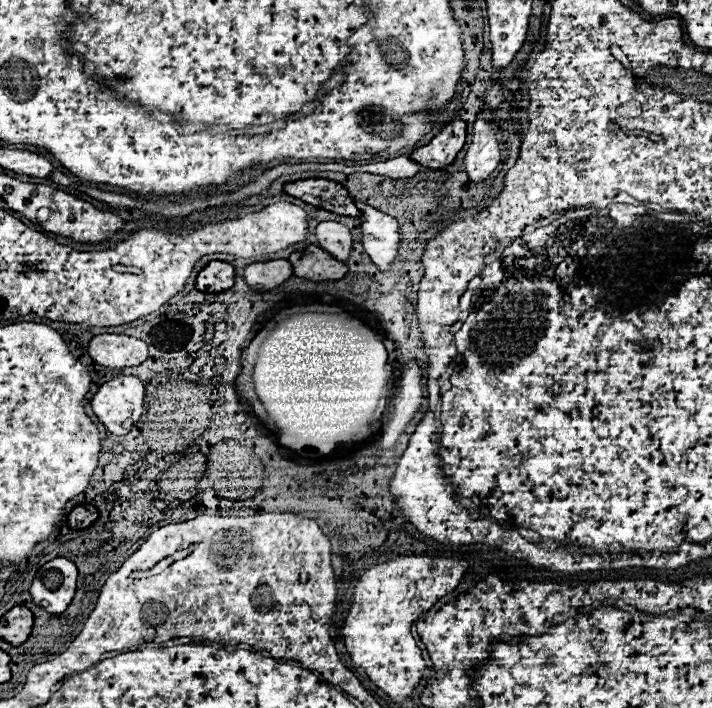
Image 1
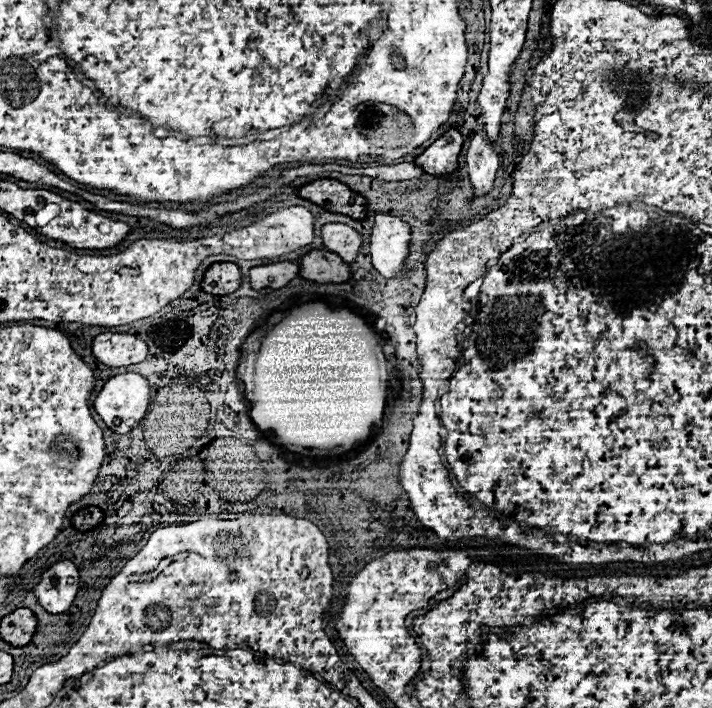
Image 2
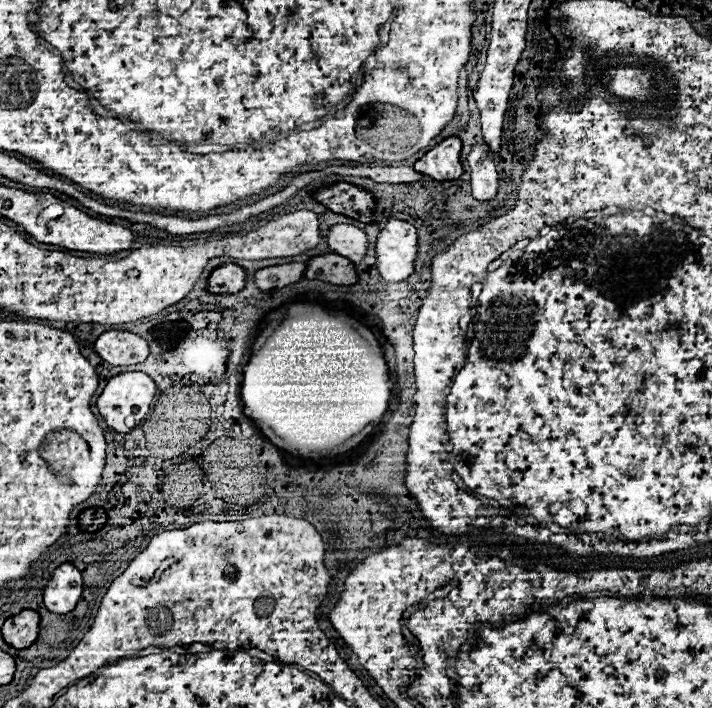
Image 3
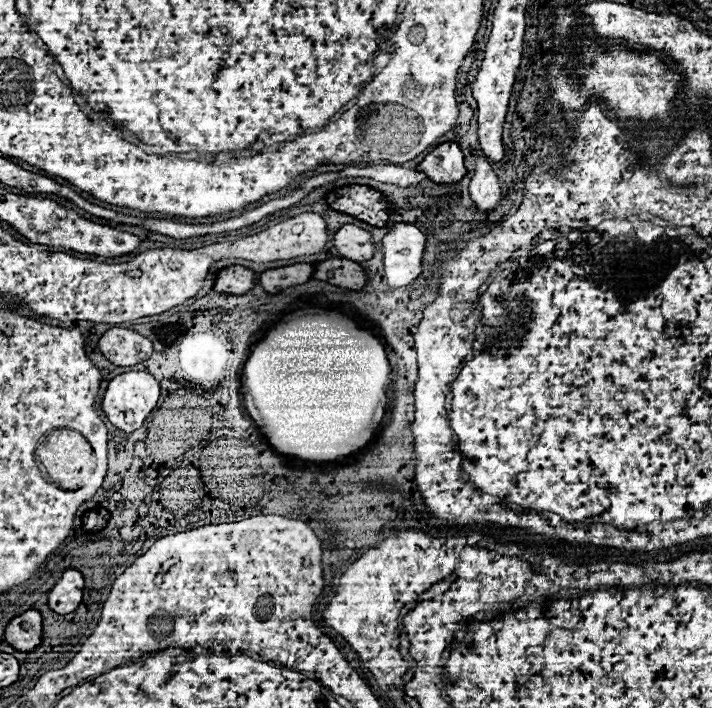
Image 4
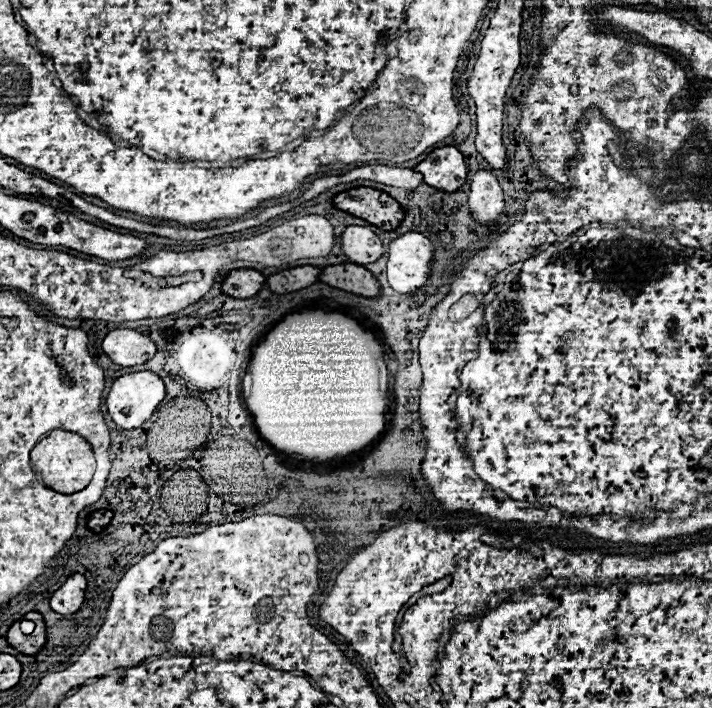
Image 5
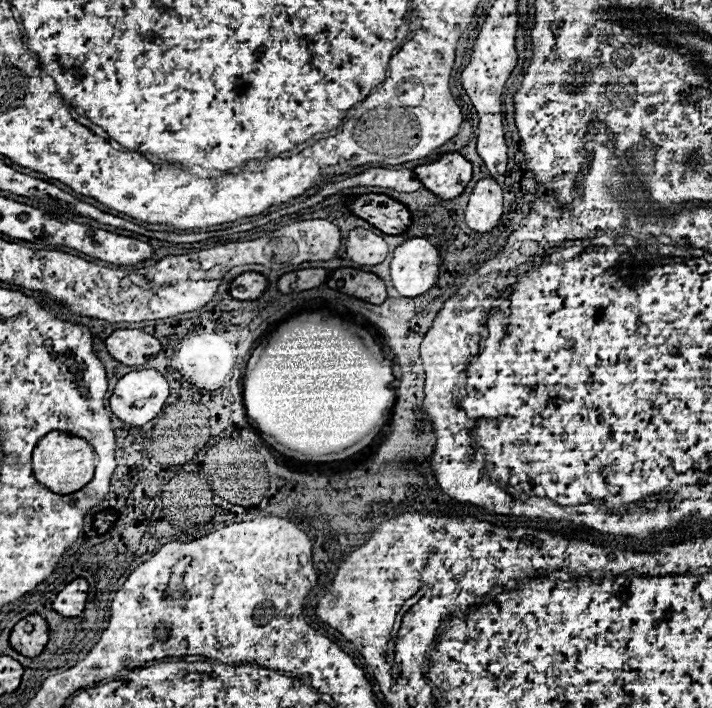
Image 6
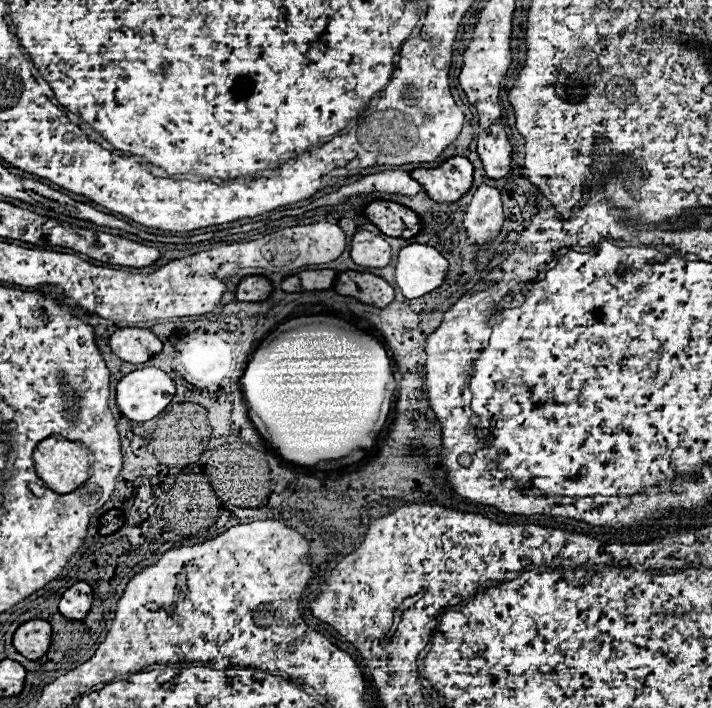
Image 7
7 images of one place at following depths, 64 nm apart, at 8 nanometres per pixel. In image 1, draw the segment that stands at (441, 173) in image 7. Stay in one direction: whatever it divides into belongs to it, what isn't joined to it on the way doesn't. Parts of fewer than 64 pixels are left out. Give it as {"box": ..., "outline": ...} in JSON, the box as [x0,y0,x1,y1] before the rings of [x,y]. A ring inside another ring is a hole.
{"box":[412,120,466,170],"outline":[[[462,120],[448,122],[430,144],[412,152],[412,160],[428,170],[444,170],[456,160],[456,154],[466,142],[466,124]]]}

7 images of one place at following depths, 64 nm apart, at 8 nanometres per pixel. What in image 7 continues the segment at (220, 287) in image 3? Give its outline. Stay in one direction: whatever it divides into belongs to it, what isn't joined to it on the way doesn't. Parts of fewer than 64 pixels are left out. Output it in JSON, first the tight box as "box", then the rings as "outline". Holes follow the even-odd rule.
{"box":[236,276,274,302],"outline":[[[246,276],[238,284],[236,300],[240,300],[240,302],[264,302],[264,300],[270,298],[272,292],[274,292],[274,286],[268,278],[264,278],[264,276]]]}

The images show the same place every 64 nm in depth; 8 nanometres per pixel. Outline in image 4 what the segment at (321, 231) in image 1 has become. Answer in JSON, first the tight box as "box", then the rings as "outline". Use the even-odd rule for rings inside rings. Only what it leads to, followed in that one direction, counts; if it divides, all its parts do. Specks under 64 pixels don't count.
{"box":[334,224,376,262],"outline":[[[344,224],[336,234],[334,234],[334,246],[344,258],[350,258],[354,262],[366,262],[374,256],[376,244],[372,242],[372,234],[354,226],[354,224]]]}

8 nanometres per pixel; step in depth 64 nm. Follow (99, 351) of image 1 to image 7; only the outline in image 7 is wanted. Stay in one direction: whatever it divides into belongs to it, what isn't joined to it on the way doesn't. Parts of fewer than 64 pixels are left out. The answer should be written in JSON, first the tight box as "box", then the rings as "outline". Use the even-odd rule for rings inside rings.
{"box":[110,328,162,364],"outline":[[[122,328],[110,336],[110,348],[124,362],[142,364],[162,352],[162,342],[148,328]]]}

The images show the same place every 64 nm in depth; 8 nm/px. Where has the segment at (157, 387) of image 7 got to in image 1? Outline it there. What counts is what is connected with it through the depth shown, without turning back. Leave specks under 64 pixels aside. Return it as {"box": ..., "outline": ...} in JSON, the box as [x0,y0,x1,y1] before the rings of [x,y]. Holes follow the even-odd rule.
{"box":[90,376,146,436],"outline":[[[118,376],[102,384],[90,400],[94,414],[116,436],[128,434],[144,412],[146,388],[138,376]]]}

